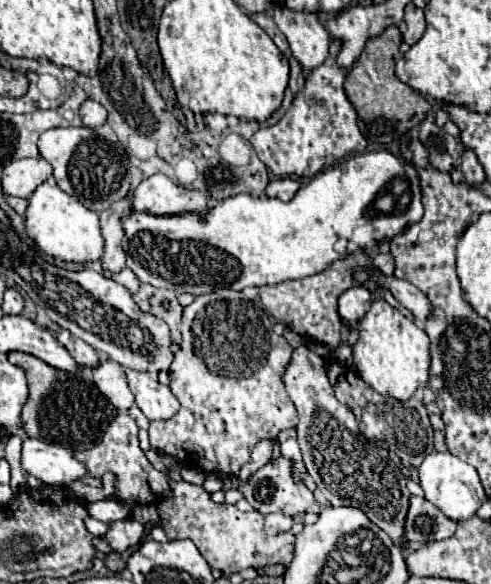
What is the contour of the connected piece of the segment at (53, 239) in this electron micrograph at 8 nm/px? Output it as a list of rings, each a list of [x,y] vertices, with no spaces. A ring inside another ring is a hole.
[[[43,182],[29,196],[25,212],[25,230],[29,238],[37,244],[41,252],[63,262],[93,262],[103,254],[103,236],[99,228],[99,218],[95,212],[87,210],[81,202],[67,196],[53,182]]]

